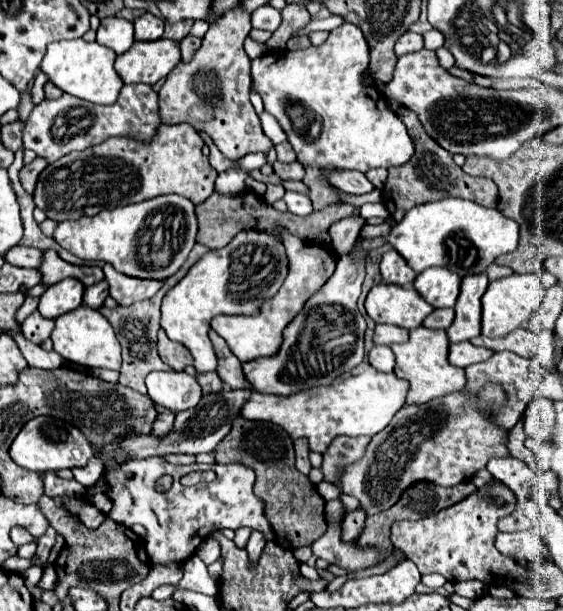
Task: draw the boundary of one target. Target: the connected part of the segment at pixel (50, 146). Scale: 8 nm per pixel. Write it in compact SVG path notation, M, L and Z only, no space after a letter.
M123 85L119 99L113 105L95 105L85 99L63 93L59 99L43 99L35 105L31 117L25 121L23 129L23 145L25 149L35 151L39 157L45 157L49 163L71 151L83 151L87 147L99 145L111 137L135 137L135 139L151 139L157 125L161 123L157 113L157 93L151 85Z

